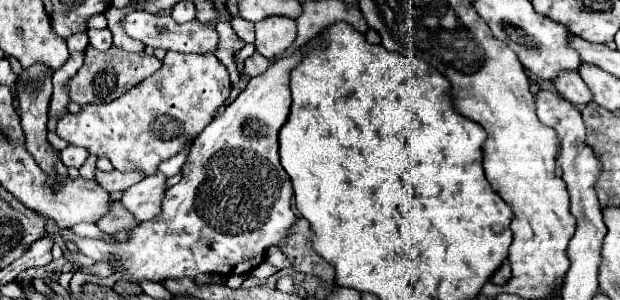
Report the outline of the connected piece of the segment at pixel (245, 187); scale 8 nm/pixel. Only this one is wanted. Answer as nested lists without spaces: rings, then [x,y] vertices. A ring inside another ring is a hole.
[[[315,36],[307,44],[299,46],[291,56],[273,62],[263,74],[251,78],[247,88],[237,96],[237,100],[231,102],[225,108],[225,112],[217,114],[207,128],[203,128],[203,134],[195,138],[191,146],[191,154],[185,166],[181,168],[183,180],[167,190],[163,200],[163,212],[157,218],[139,224],[133,232],[129,232],[129,238],[121,244],[95,240],[95,238],[81,238],[65,228],[61,230],[63,238],[73,240],[81,254],[97,262],[117,260],[119,266],[117,270],[113,270],[113,274],[117,272],[123,274],[117,282],[131,282],[131,284],[141,284],[145,280],[165,282],[169,278],[195,278],[199,274],[231,276],[231,274],[247,274],[253,268],[257,268],[265,260],[265,250],[273,244],[279,244],[287,236],[287,230],[295,224],[295,212],[289,206],[293,190],[287,172],[279,164],[277,134],[289,116],[291,70],[305,58],[311,46],[323,48],[325,42],[321,36]],[[243,130],[253,130],[253,138],[245,136]]]

